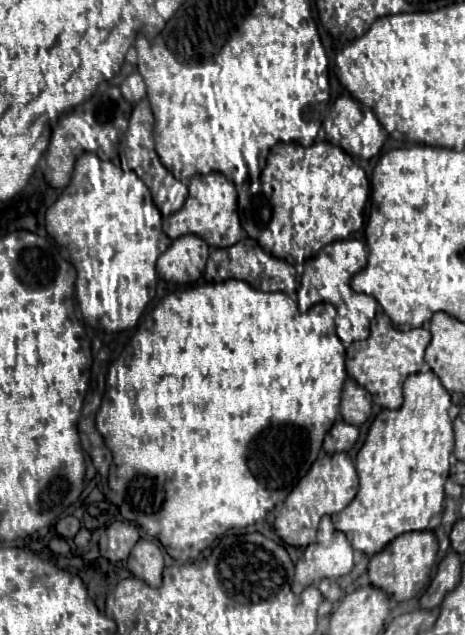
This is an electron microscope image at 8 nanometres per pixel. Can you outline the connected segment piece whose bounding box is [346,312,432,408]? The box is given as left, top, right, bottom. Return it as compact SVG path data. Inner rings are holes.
M378 312L372 320L370 336L346 349L348 376L370 392L374 404L382 408L398 408L402 404L402 384L406 376L420 372L420 368L424 366L424 350L430 344L430 338L432 336L426 328L400 332L392 326L390 318L384 312Z

